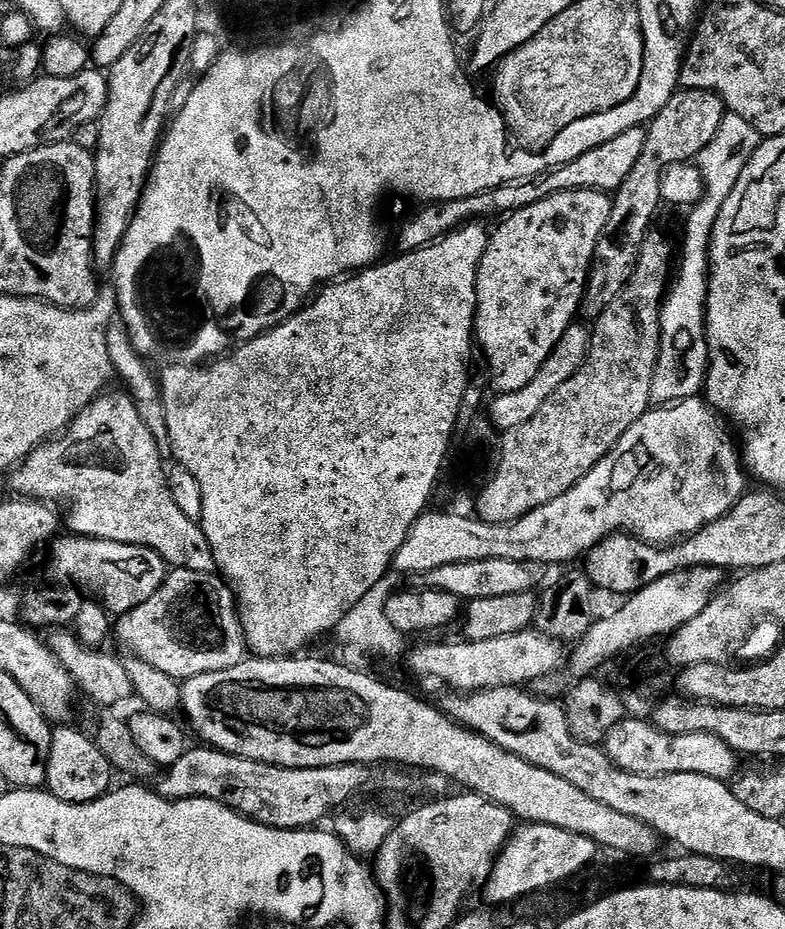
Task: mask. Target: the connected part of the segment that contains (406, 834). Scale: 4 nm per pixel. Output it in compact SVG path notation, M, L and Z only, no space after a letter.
M464 790L459 794L461 796L449 794L421 803L424 804L421 808L395 821L390 838L382 842L380 851L374 857L376 868L380 871L378 882L381 887L394 885L402 878L408 851L417 852L424 859L425 866L436 880L450 879L452 871L465 871L466 879L473 880L476 886L483 885L492 873L492 863L499 856L500 849L513 834L514 817L511 812L477 792Z

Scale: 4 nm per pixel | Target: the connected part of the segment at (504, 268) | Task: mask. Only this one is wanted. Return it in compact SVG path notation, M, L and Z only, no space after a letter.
M579 188L513 212L489 235L476 283L474 336L479 347L484 347L493 393L522 390L542 370L562 334L577 319L594 250L611 209L609 193Z

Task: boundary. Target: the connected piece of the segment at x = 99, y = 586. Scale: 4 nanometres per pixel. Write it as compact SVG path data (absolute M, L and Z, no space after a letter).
M75 534L57 535L51 541L51 548L52 572L60 579L57 581L67 582L77 589L93 588L94 591L100 592L100 604L112 614L129 612L134 606L149 600L164 584L164 560L148 548L130 546L122 542L91 540L89 536Z

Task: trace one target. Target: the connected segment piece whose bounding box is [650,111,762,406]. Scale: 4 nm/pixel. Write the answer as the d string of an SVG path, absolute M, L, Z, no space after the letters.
M725 111L718 134L714 134L710 146L695 157L694 163L704 179L704 196L687 213L684 249L681 252L679 249L678 263L660 306L660 357L650 386L653 405L667 406L695 400L705 391L708 378L708 273L714 226L726 198L730 198L734 186L738 186L742 170L746 170L746 162L750 162L761 142L760 132L754 130L746 118Z

